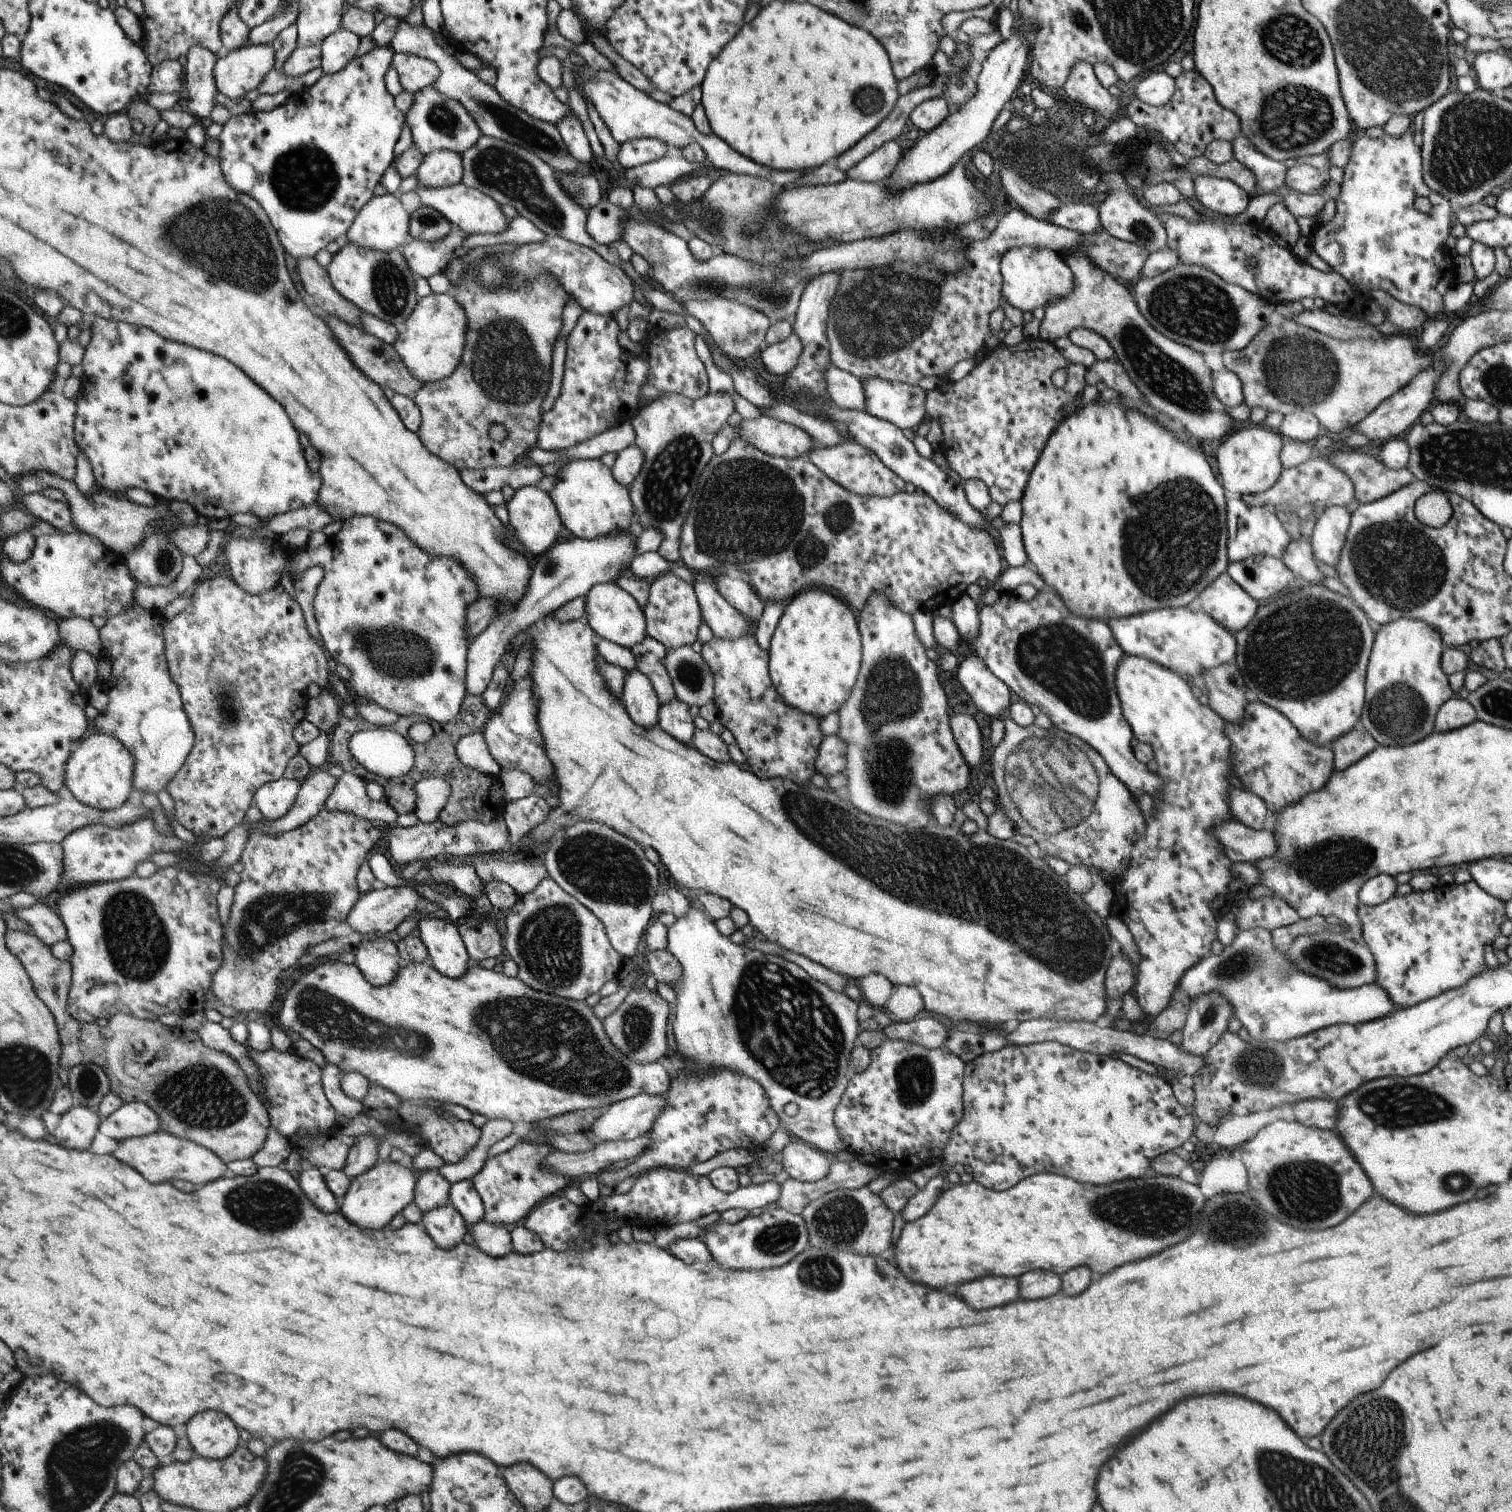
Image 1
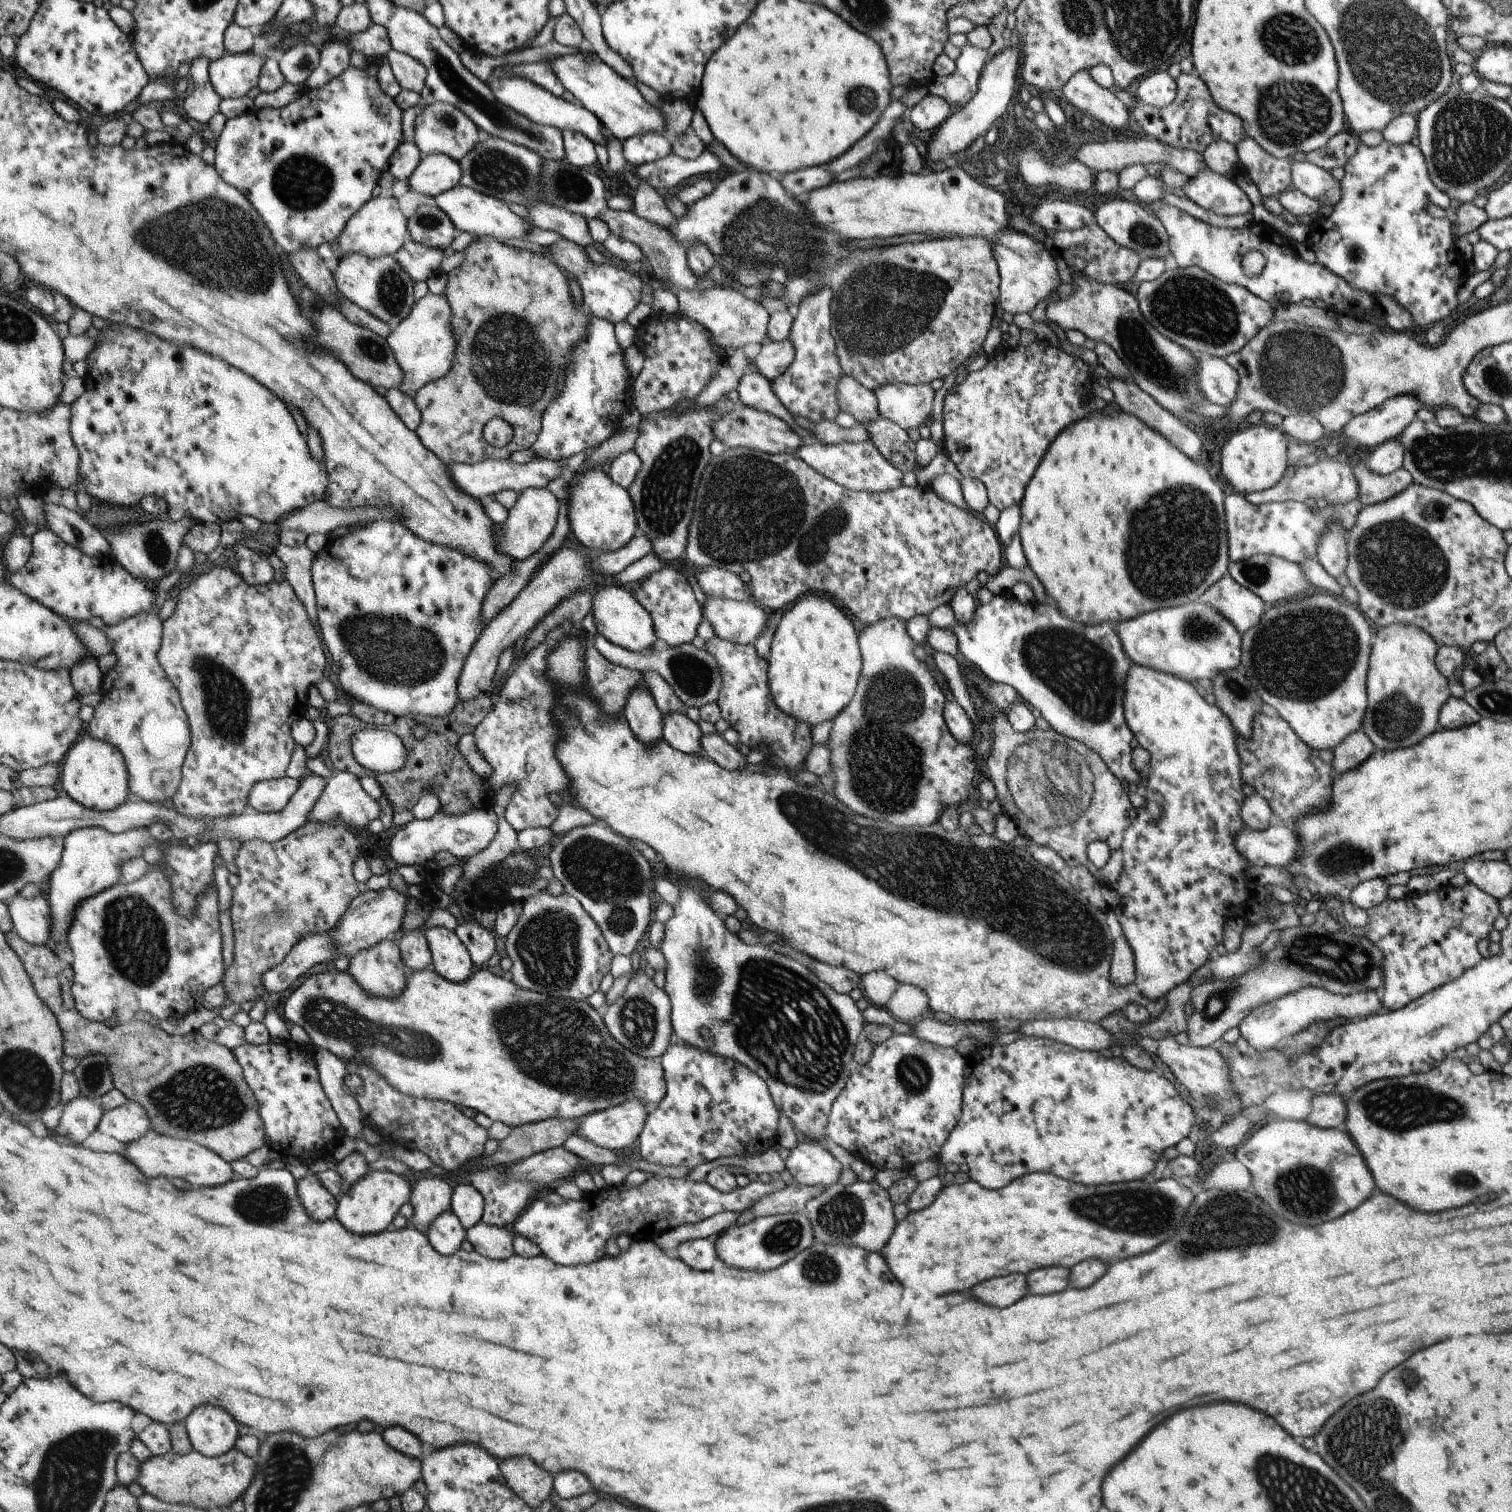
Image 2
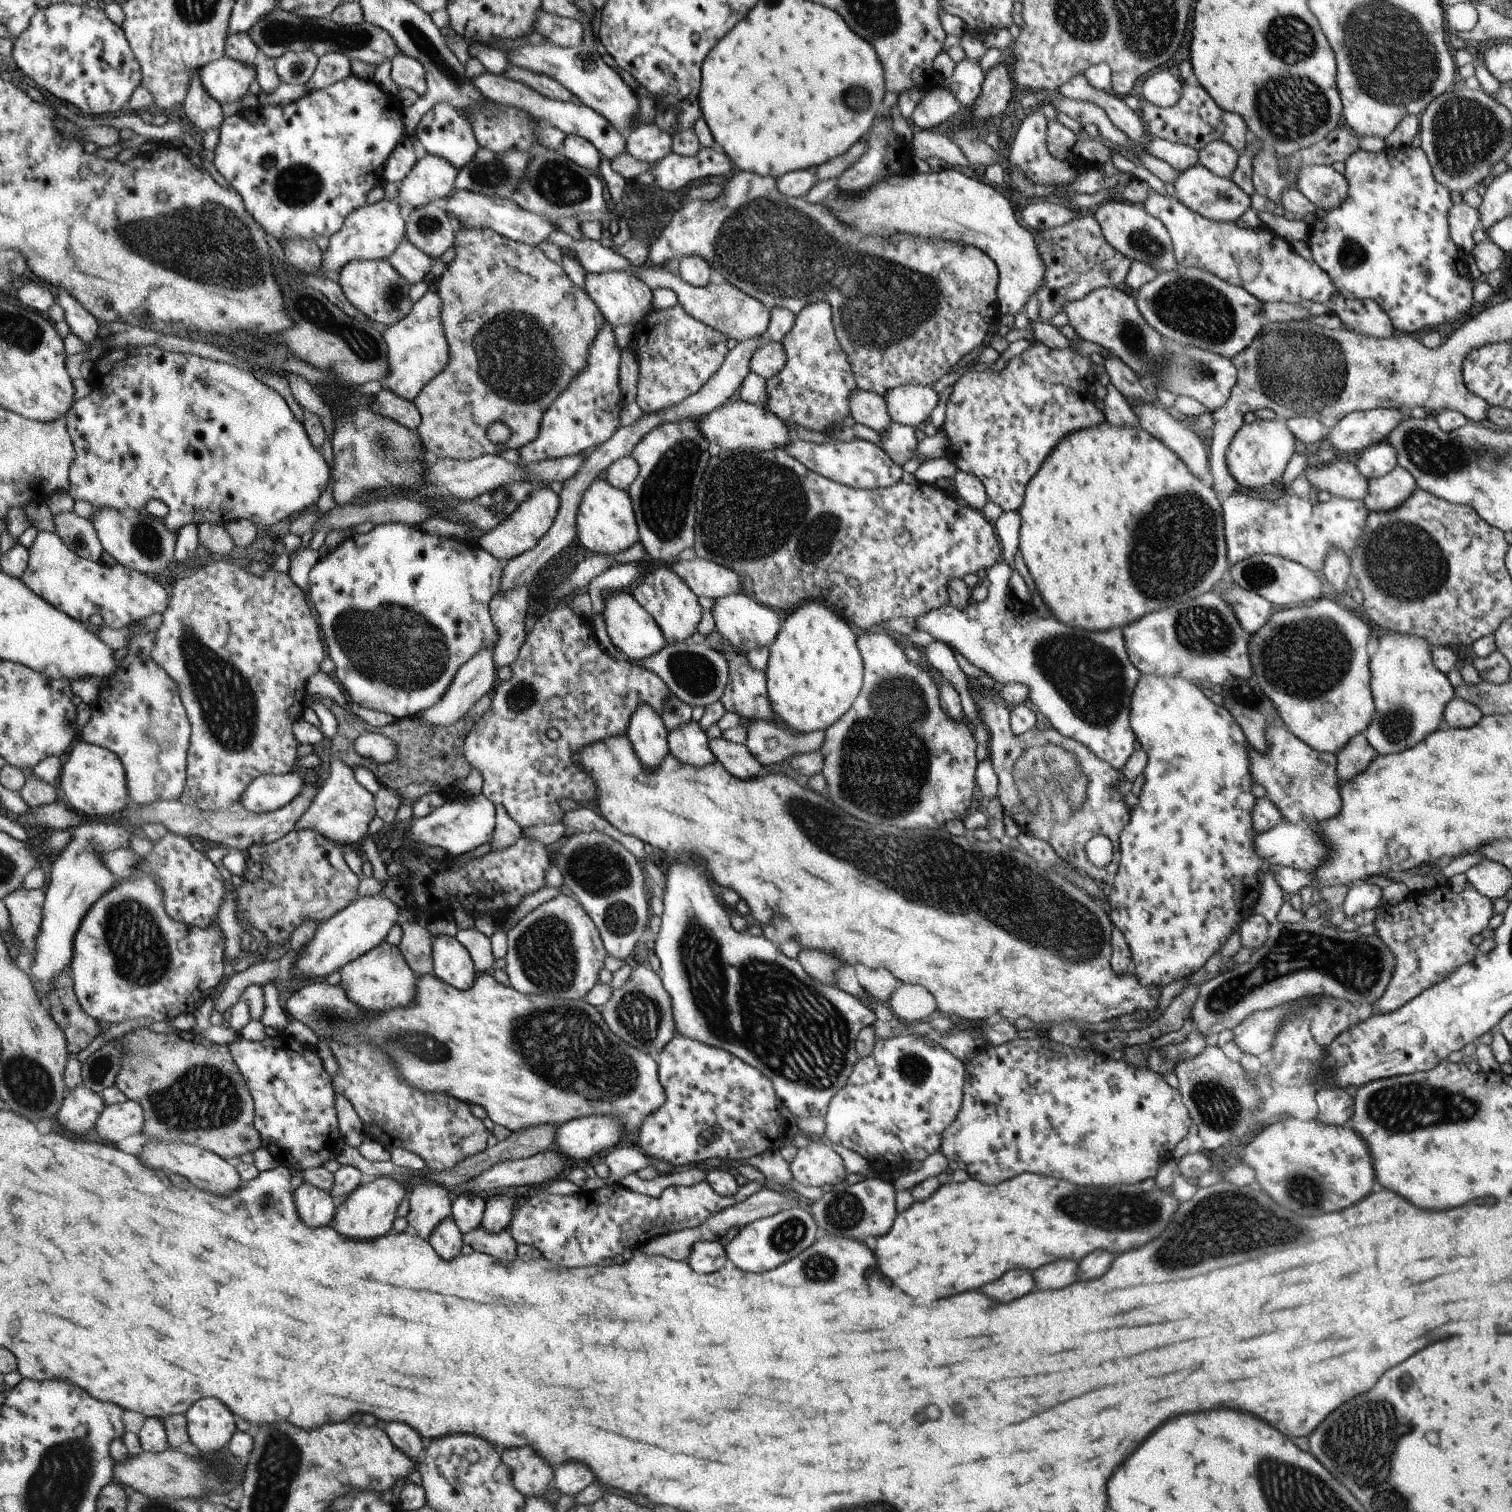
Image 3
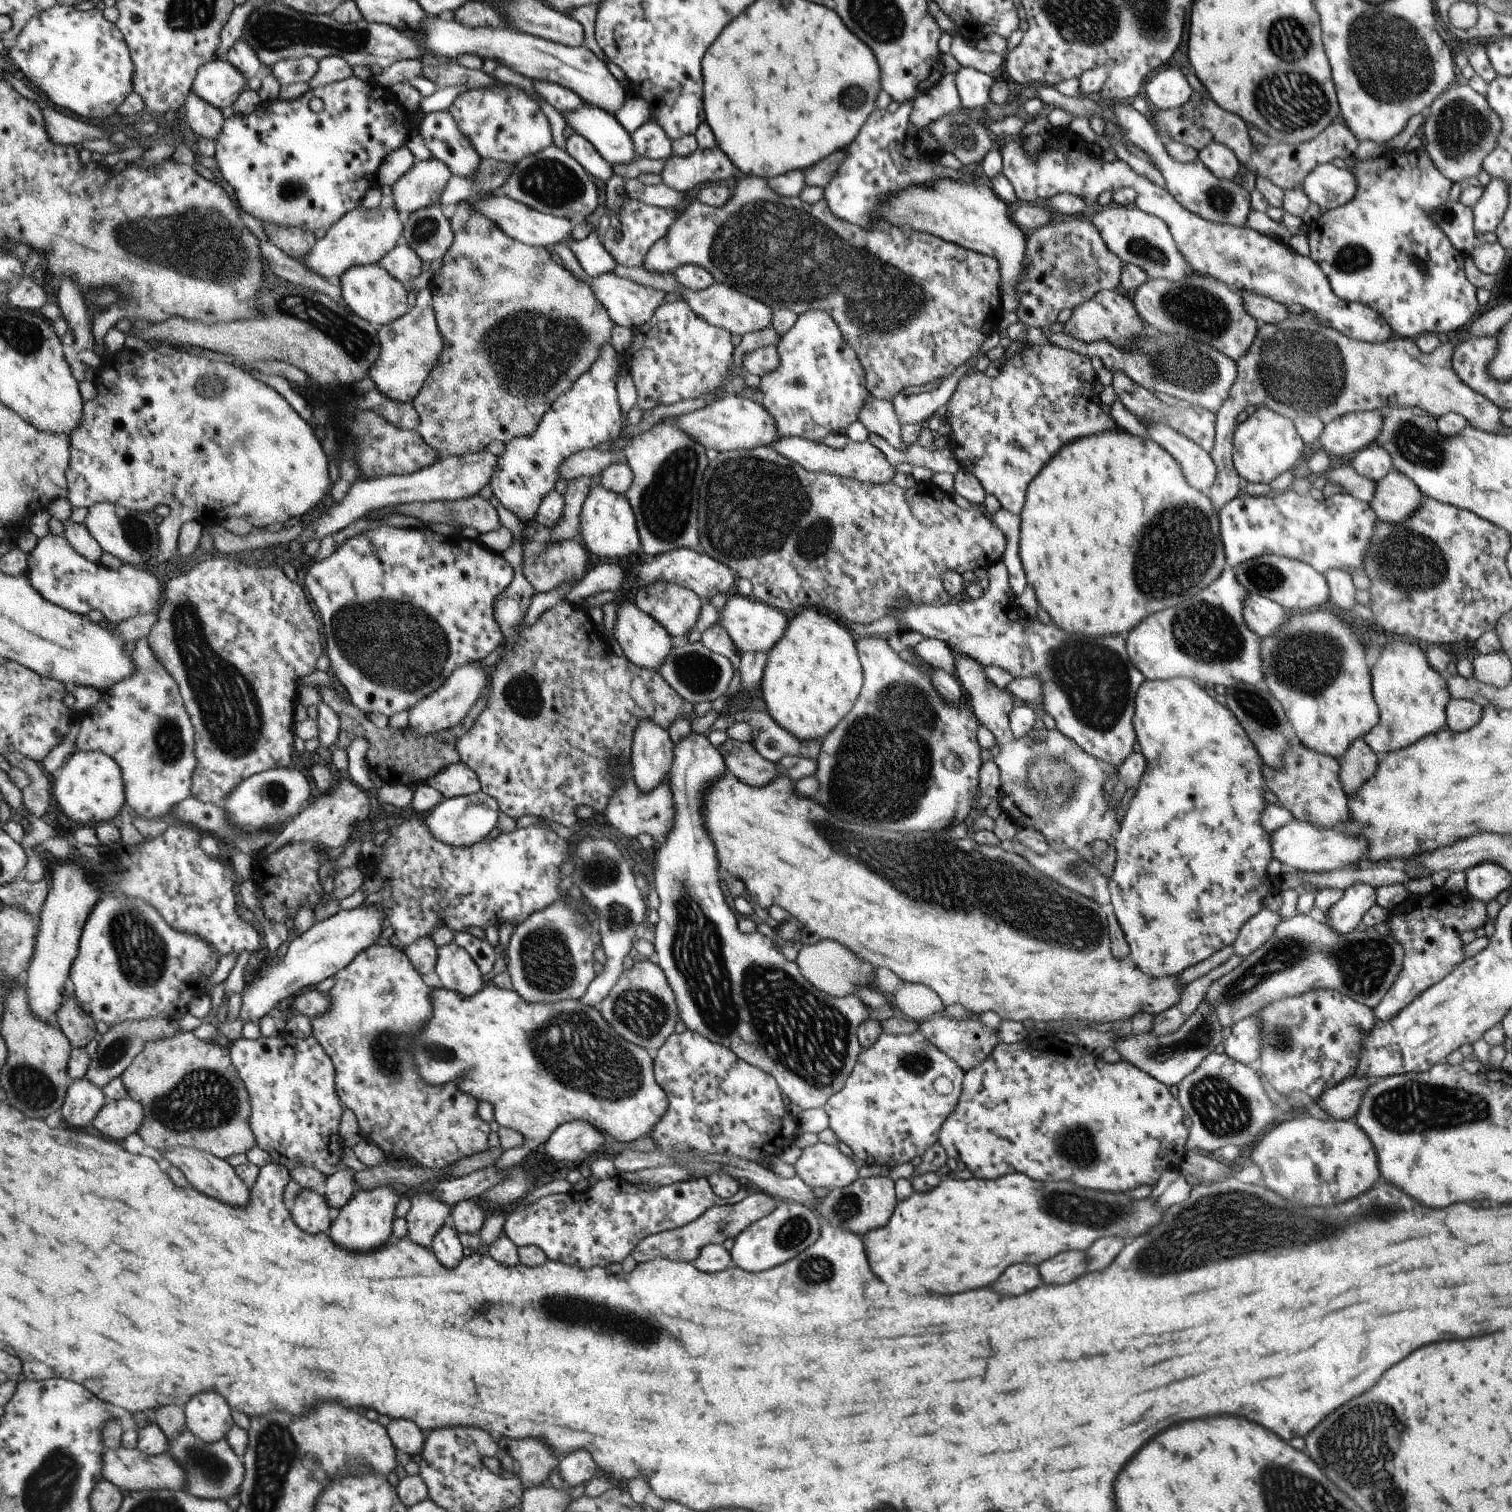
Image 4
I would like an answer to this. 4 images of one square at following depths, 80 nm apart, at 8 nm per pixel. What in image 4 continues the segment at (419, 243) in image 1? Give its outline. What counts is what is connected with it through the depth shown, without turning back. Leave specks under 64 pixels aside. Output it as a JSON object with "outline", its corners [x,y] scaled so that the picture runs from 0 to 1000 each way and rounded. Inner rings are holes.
{"outline":[[[269,160],[263,161],[259,166],[255,168],[254,171],[251,172],[251,175],[255,177],[259,183],[266,186],[266,188],[269,188],[279,180],[279,174],[280,172]]]}

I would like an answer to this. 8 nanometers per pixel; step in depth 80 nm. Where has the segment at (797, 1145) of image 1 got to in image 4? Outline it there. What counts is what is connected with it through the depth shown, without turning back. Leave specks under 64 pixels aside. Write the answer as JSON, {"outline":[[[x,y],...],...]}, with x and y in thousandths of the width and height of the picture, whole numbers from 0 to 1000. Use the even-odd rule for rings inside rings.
{"outline":[[[542,755],[531,760],[524,771],[526,778],[537,786],[558,786],[569,778],[568,772],[554,758]]]}

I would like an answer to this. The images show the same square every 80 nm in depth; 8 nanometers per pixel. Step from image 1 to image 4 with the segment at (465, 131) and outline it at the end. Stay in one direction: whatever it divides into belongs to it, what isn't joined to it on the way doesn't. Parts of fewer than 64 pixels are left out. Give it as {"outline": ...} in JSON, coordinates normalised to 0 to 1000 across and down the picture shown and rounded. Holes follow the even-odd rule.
{"outline":[[[296,72],[282,75],[276,86],[286,103],[295,108],[300,116],[309,117],[315,113],[318,103],[312,95],[310,90],[305,87],[304,82]]]}

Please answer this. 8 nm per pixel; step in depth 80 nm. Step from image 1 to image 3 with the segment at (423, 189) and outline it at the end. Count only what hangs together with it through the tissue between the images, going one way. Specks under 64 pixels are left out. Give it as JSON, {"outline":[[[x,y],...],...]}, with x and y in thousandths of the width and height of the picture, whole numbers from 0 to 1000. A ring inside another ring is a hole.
{"outline":[[[302,127],[298,131],[295,131],[295,137],[302,146],[307,151],[325,151],[331,156],[341,159],[349,162],[356,162],[358,160],[362,159],[362,156],[365,153],[369,153],[369,148],[364,144],[360,144],[355,141],[349,140],[341,133],[333,130],[322,130],[315,127]]]}

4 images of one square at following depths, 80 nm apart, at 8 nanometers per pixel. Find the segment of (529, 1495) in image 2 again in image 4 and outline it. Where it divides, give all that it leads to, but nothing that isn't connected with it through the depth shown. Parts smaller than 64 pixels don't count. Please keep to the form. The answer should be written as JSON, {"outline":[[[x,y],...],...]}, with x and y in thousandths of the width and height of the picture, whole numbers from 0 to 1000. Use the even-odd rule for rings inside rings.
{"outline":[[[332,951],[330,961],[336,968],[340,966],[343,968],[341,976],[345,979],[347,985],[356,983],[362,978],[362,976],[368,971],[370,966],[365,962],[362,956],[360,956],[357,952],[345,952],[345,954],[337,954]]]}

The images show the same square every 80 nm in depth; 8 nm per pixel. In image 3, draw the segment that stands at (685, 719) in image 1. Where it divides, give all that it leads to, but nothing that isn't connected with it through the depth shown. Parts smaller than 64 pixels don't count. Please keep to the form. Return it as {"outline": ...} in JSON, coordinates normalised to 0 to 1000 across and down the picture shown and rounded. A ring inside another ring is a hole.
{"outline":[[[454,478],[442,484],[442,495],[443,499],[451,505],[466,508],[475,504],[470,495],[469,489],[462,478]]]}

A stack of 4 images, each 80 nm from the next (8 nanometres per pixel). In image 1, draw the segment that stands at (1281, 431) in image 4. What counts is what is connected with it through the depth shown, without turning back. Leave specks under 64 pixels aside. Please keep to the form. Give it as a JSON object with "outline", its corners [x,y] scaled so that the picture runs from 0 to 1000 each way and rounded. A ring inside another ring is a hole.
{"outline":[[[827,282],[819,286],[815,286],[808,292],[804,299],[806,306],[806,316],[808,318],[809,323],[815,327],[827,327],[839,324],[849,311],[847,300],[850,290],[845,284],[840,285],[833,282]]]}

